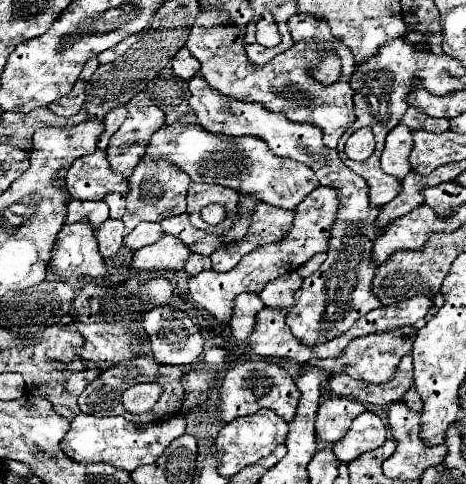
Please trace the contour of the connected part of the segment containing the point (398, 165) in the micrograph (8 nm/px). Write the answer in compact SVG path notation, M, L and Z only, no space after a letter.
M398 124L386 136L384 152L382 152L382 158L380 158L382 170L402 182L406 178L406 174L410 172L410 164L408 164L410 150L412 150L412 134L410 134L410 128Z

